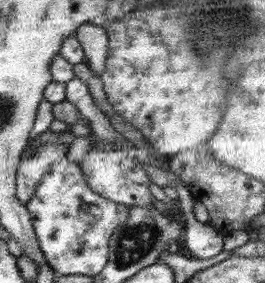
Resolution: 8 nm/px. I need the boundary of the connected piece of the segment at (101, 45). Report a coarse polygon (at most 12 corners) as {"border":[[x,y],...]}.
{"border":[[86,23],[74,35],[87,64],[102,78],[108,57],[106,29]]}

